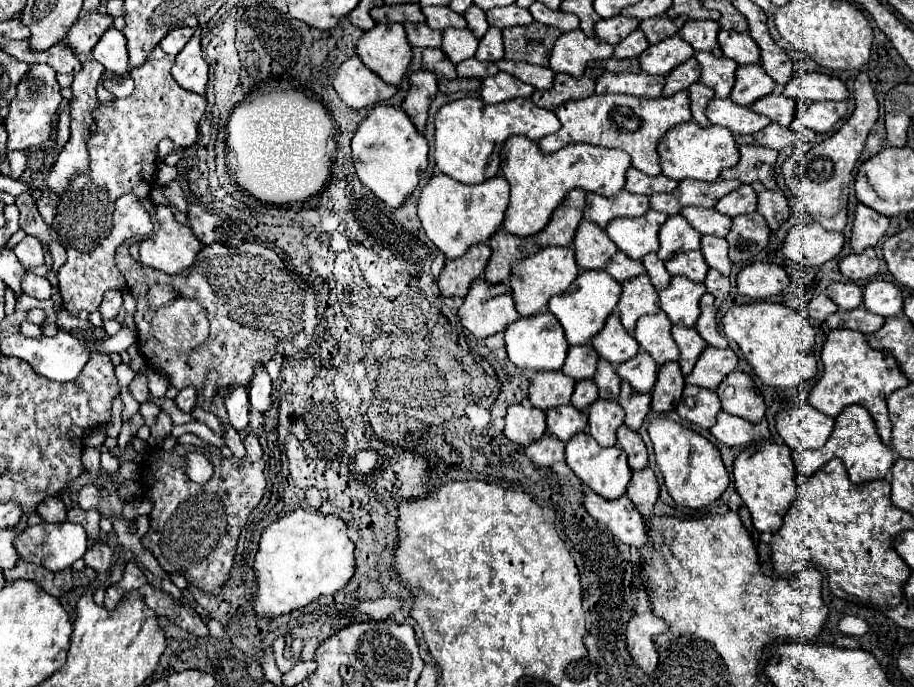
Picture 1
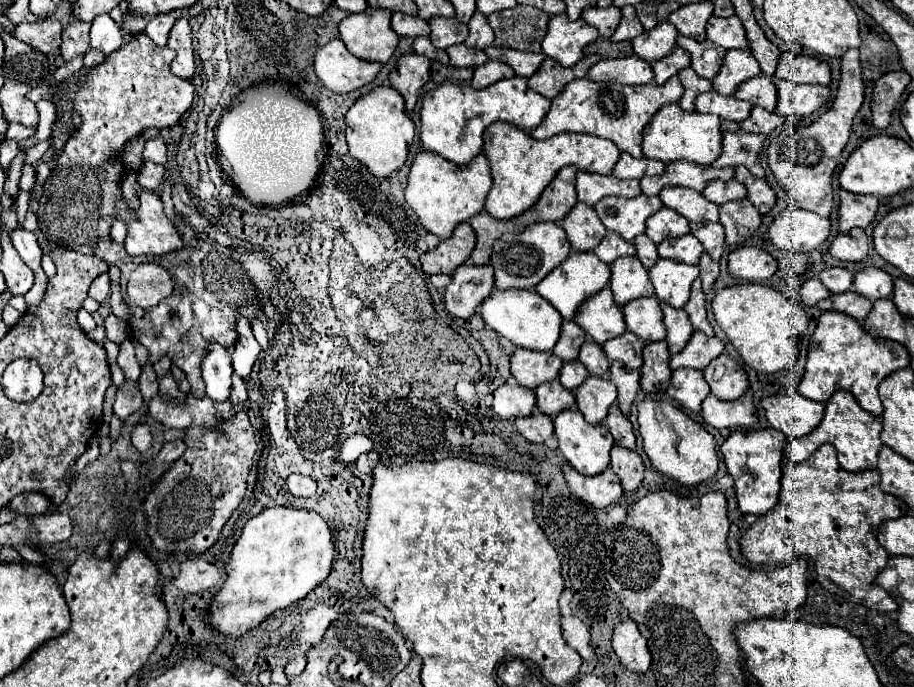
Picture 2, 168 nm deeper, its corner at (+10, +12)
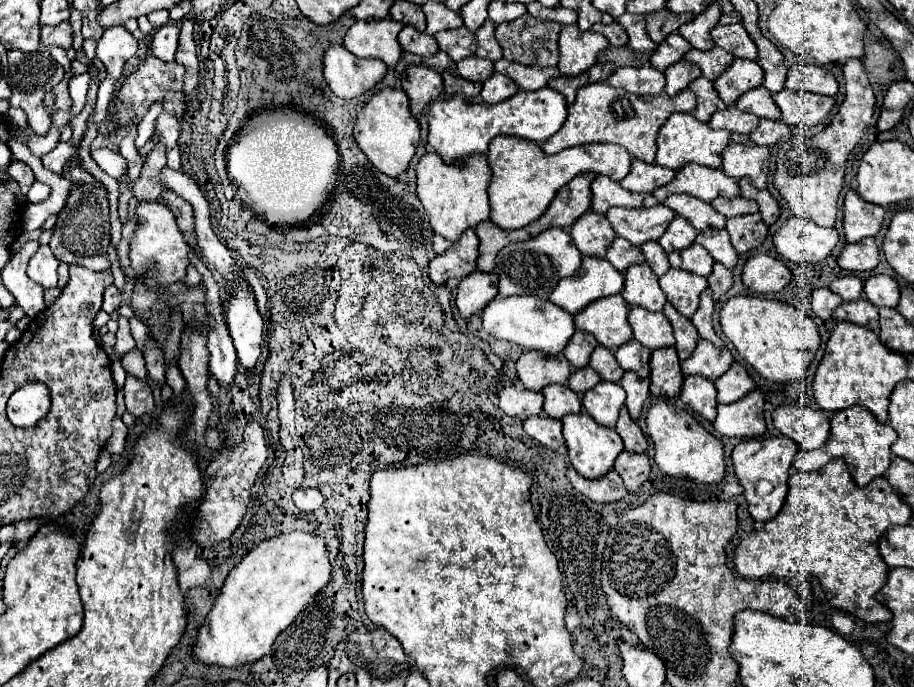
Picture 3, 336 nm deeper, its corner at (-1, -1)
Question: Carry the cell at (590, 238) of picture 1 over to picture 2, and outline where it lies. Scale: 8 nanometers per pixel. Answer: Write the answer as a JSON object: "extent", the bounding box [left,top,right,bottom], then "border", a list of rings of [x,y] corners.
{"extent":[561,203,607,251],"border":[[[577,203],[561,221],[561,227],[567,233],[573,251],[593,251],[607,233],[595,209],[585,203]]]}

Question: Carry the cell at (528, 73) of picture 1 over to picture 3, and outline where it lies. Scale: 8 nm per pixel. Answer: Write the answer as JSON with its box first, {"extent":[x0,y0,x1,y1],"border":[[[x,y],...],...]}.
{"extent":[494,60,560,90],"border":[[[498,60],[494,64],[496,72],[510,76],[522,90],[538,90],[544,88],[550,78],[556,78],[560,72],[558,68],[540,68],[540,66],[524,66],[510,60]]]}

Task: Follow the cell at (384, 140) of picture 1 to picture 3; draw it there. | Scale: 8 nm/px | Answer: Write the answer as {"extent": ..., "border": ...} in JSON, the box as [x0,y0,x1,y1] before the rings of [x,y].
{"extent":[354,88,420,178],"border":[[[386,88],[376,92],[358,114],[358,124],[354,126],[354,140],[366,154],[366,158],[386,176],[398,178],[402,172],[406,172],[416,152],[416,144],[420,142],[420,128],[410,114],[408,96],[400,88]]]}

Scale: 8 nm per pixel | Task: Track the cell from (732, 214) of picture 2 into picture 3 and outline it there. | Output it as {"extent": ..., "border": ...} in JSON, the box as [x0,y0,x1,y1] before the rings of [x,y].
{"extent":[726,214,768,254],"border":[[[746,214],[746,216],[730,218],[726,224],[726,230],[738,254],[750,252],[756,246],[760,246],[768,234],[768,226],[762,222],[760,214]]]}

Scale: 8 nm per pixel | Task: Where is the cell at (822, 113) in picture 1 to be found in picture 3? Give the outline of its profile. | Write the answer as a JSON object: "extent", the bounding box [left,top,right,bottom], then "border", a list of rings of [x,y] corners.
{"extent":[772,88,834,126],"border":[[[788,88],[776,92],[772,98],[782,112],[782,122],[790,126],[816,126],[834,106],[834,98],[830,96],[796,92]]]}

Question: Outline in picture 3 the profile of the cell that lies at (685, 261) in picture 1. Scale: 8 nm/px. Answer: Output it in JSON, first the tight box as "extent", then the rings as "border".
{"extent":[672,244,714,278],"border":[[[692,244],[686,250],[678,250],[676,256],[678,256],[676,260],[672,258],[674,268],[682,268],[682,270],[688,270],[688,272],[704,276],[704,278],[710,276],[712,266],[714,266],[714,258],[700,244]]]}

